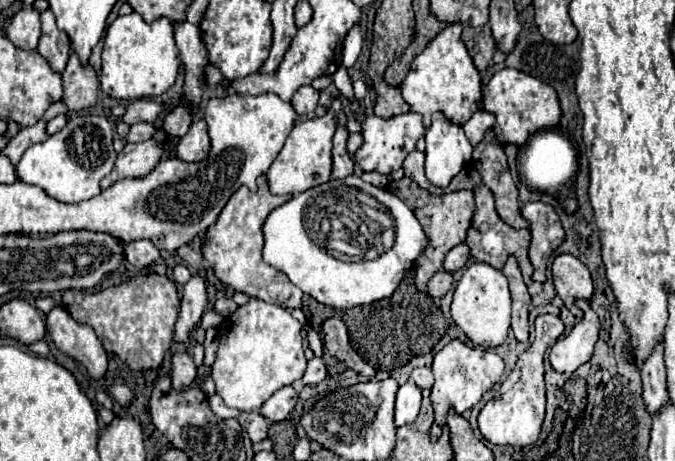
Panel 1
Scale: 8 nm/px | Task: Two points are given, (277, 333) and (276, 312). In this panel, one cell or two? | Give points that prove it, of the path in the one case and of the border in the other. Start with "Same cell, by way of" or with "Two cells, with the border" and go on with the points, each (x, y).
Same cell, by way of (279, 323)

